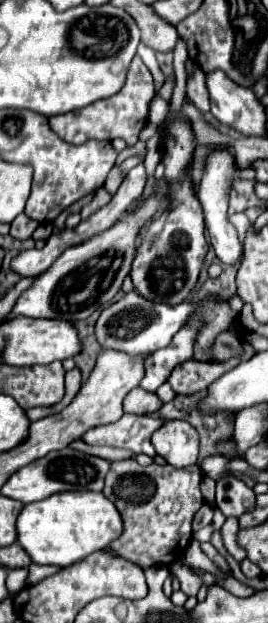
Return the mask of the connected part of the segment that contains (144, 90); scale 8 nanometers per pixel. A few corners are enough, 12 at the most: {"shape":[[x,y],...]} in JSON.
{"shape":[[137,56],[111,98],[51,116],[69,144],[123,138],[135,146],[155,94]]}

